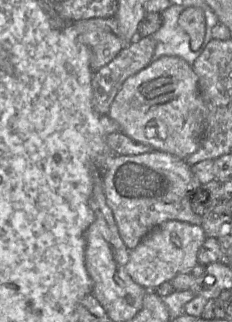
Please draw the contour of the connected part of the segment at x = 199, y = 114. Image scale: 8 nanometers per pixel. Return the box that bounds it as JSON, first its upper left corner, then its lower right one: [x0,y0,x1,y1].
[107,56,207,160]

